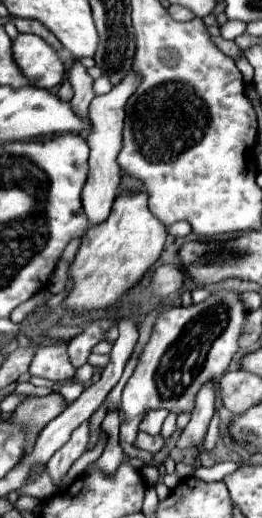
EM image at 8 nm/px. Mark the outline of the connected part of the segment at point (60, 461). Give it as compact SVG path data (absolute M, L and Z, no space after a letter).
M83 421L73 433L71 439L51 457L51 463L47 463L47 471L57 487L61 491L59 479L69 471L69 467L87 451L89 445L89 421Z

